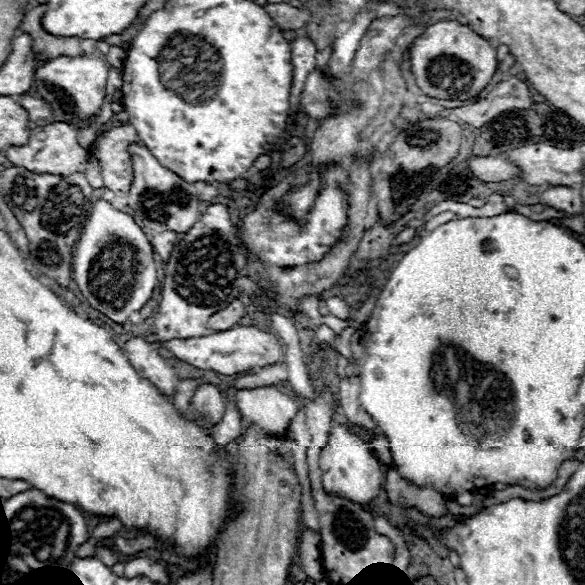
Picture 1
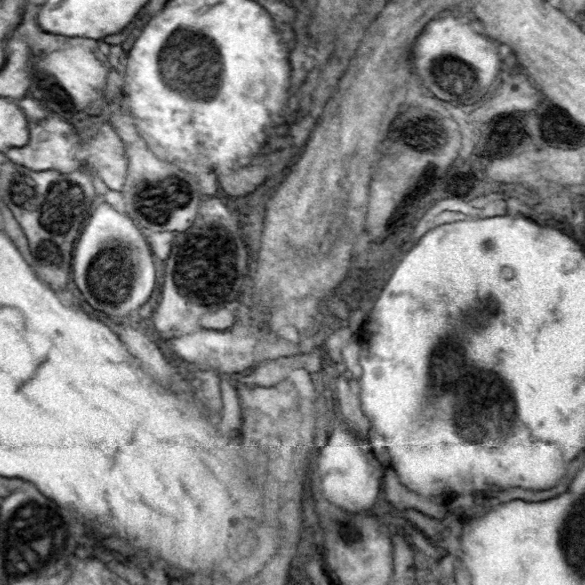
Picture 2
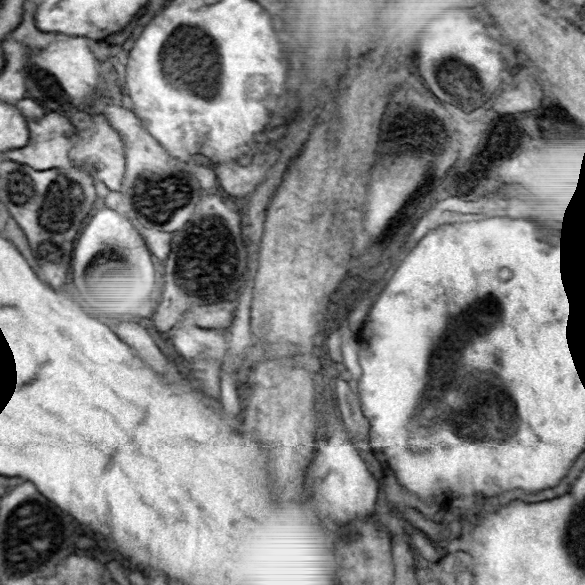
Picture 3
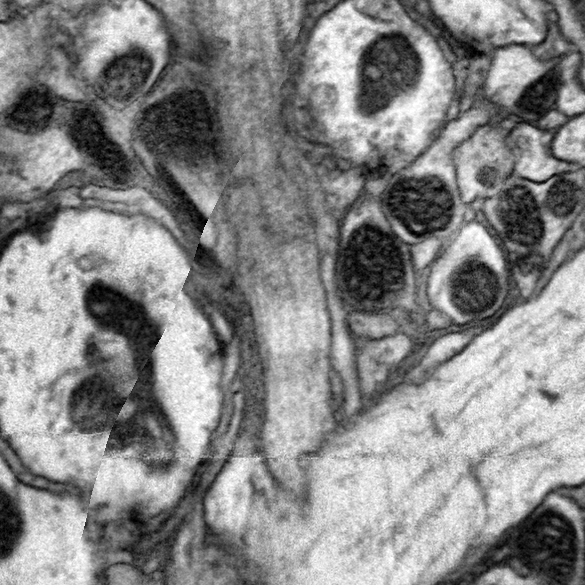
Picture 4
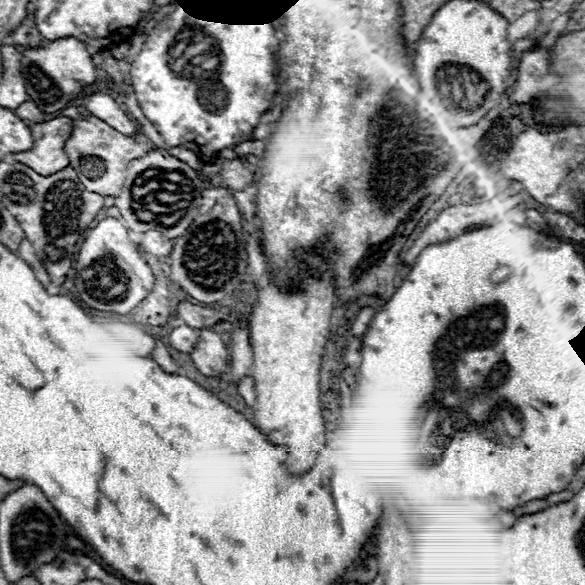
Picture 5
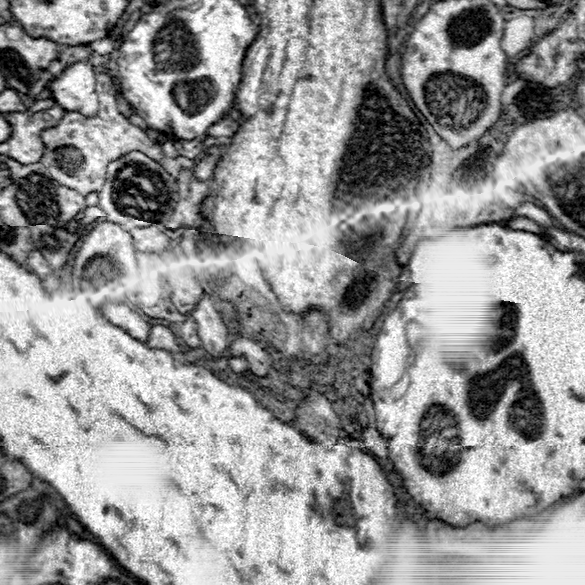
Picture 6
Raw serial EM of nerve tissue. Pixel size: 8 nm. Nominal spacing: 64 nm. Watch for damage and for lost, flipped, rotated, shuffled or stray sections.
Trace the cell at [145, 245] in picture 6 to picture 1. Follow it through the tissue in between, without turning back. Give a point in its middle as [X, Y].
[163, 244]

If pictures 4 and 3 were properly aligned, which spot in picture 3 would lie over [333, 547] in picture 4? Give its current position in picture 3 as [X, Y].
[247, 535]

